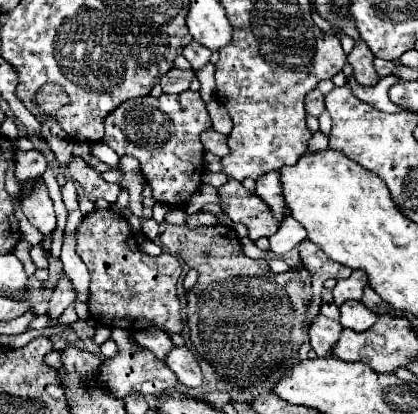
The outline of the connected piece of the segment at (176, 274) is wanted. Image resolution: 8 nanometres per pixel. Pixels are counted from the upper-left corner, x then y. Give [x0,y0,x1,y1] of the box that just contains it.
[76,209,184,333]

